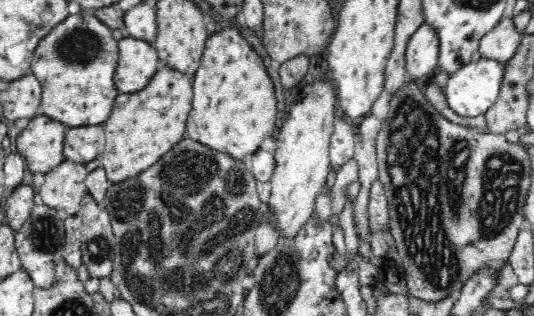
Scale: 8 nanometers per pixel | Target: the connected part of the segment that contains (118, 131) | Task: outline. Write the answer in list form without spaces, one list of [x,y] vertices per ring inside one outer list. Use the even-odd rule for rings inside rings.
[[[167,65],[156,71],[144,89],[120,95],[112,117],[101,124],[105,131],[105,148],[98,160],[109,181],[121,184],[128,177],[142,173],[186,137],[185,125],[192,100],[191,78]]]

